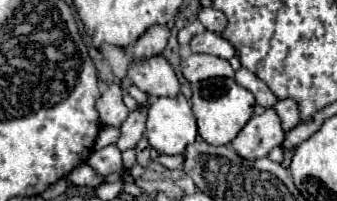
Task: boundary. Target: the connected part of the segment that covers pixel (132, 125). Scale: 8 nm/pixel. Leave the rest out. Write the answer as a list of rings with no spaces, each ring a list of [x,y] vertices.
[[[138,105],[138,109],[130,111],[128,119],[122,123],[122,127],[120,127],[122,135],[116,143],[116,147],[120,151],[132,149],[140,141],[140,137],[144,135],[144,129],[146,129],[144,123],[146,123],[146,105]]]

